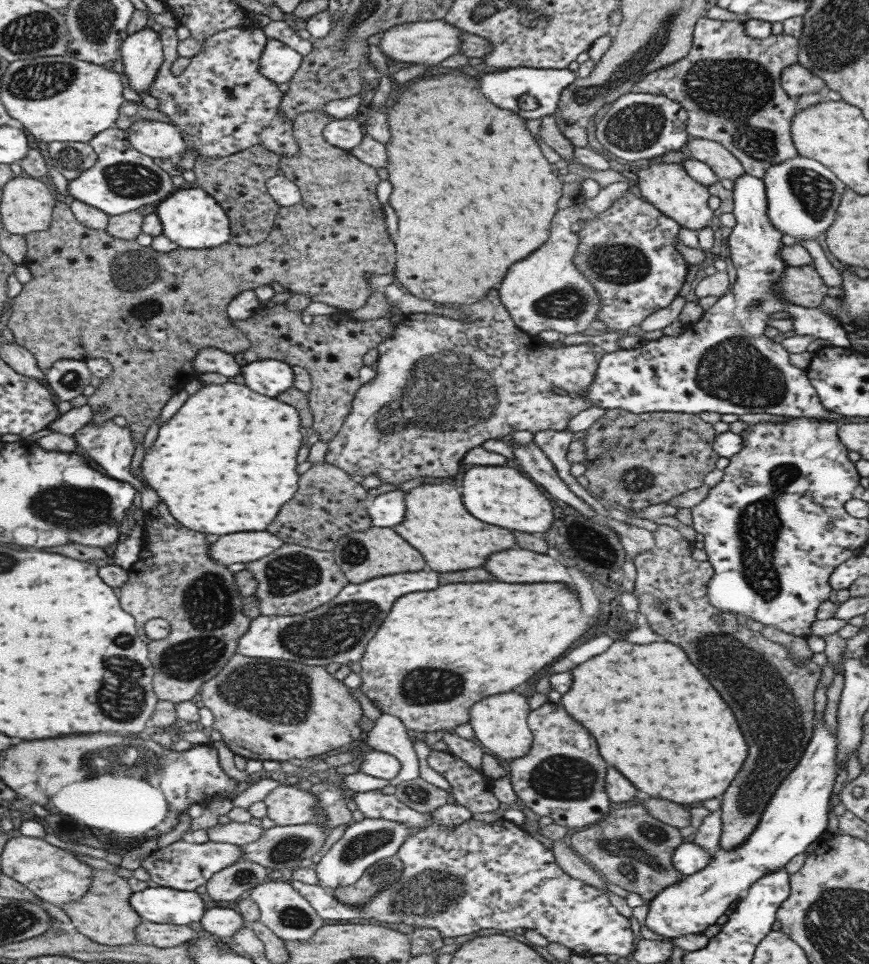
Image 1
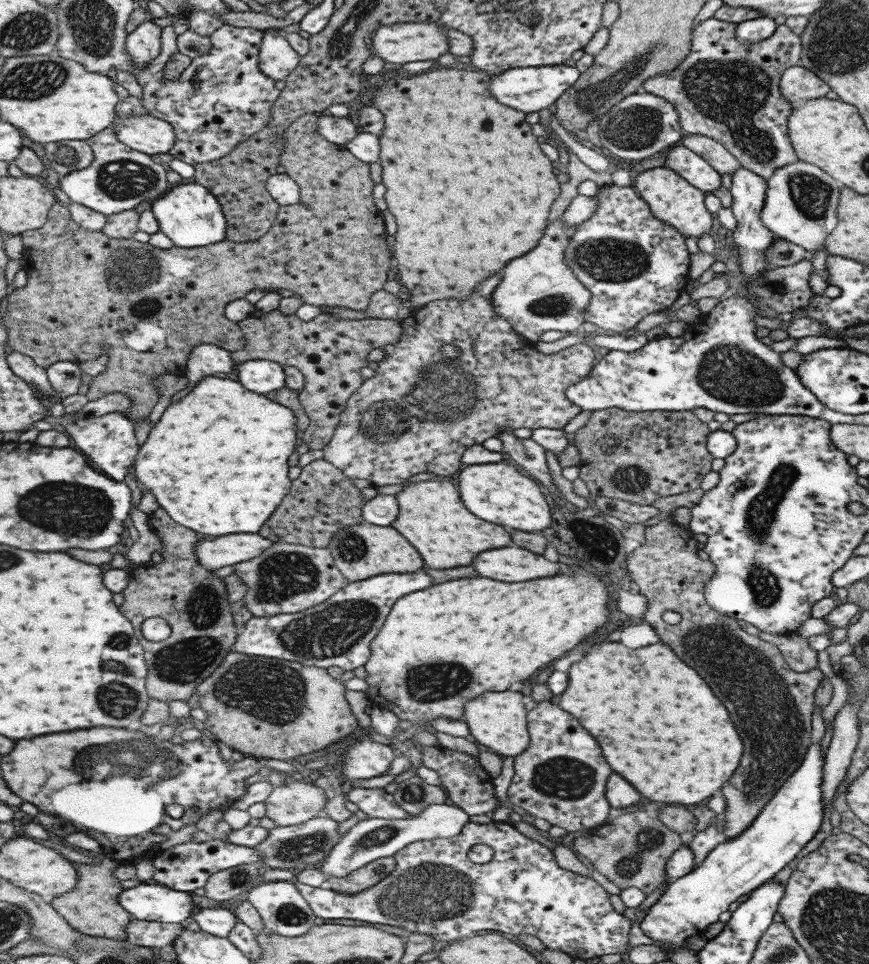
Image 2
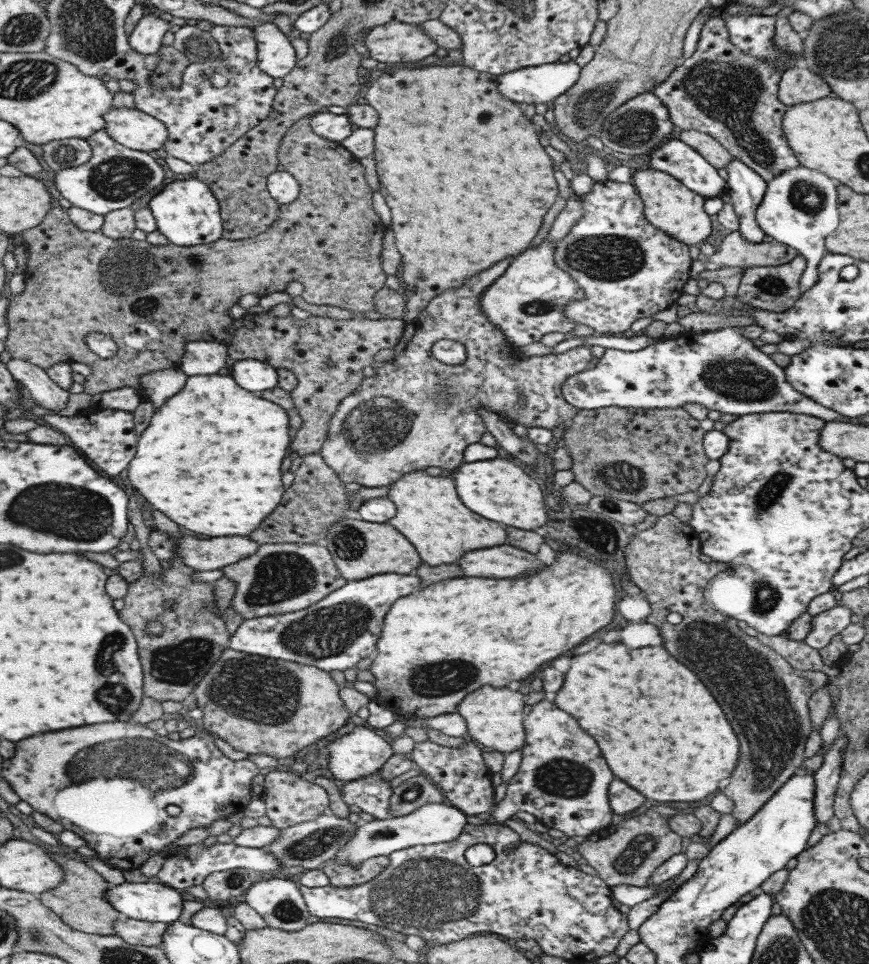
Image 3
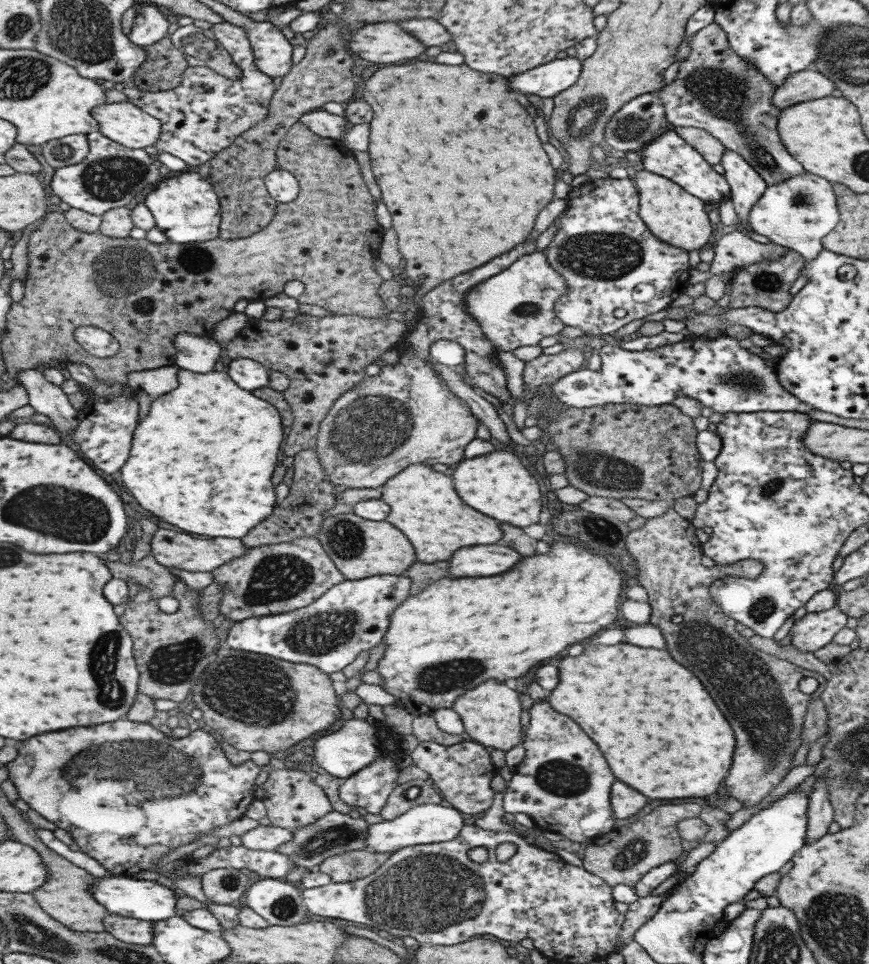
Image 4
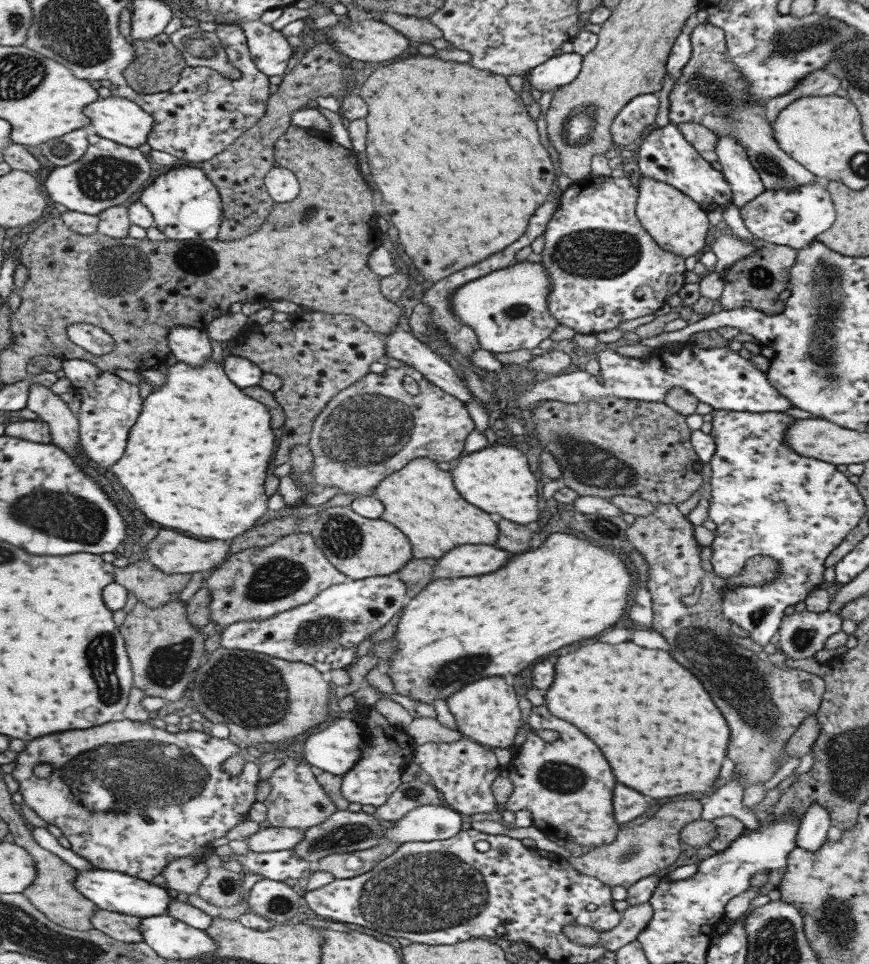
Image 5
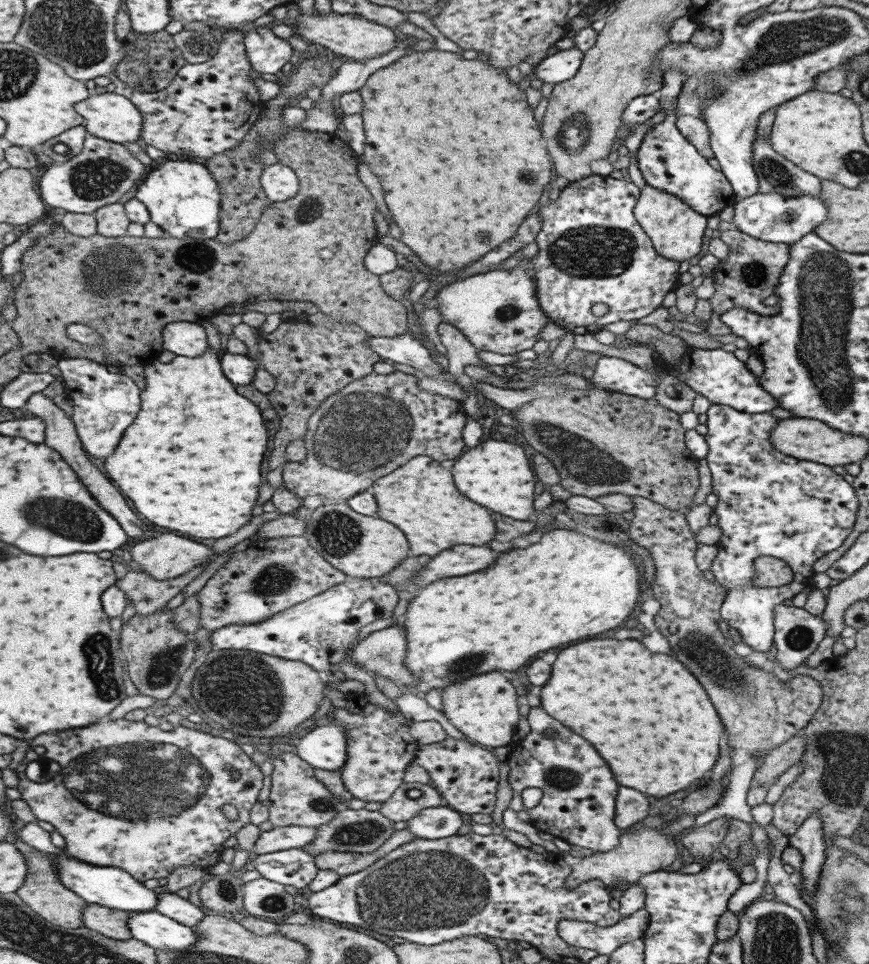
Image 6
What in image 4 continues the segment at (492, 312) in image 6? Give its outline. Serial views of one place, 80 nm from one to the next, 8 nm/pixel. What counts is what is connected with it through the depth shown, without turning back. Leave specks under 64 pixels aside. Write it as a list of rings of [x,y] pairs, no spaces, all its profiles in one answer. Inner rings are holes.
[[[534,251],[532,254],[521,254],[513,264],[510,264],[501,273],[473,286],[473,290],[467,291],[464,296],[464,309],[477,321],[482,334],[488,338],[495,351],[509,352],[521,346],[539,345],[541,338],[559,334],[564,324],[555,316],[553,303],[559,295],[565,295],[567,290],[569,289],[567,289],[563,278],[559,277],[547,263],[545,252]]]

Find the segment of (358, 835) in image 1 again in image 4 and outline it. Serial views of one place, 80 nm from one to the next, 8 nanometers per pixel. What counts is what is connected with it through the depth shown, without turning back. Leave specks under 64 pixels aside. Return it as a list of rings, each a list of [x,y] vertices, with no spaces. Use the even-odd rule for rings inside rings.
[[[419,804],[400,814],[393,820],[384,820],[379,824],[367,826],[367,837],[361,850],[392,853],[404,846],[431,844],[453,840],[464,826],[459,811],[450,806],[437,804]]]

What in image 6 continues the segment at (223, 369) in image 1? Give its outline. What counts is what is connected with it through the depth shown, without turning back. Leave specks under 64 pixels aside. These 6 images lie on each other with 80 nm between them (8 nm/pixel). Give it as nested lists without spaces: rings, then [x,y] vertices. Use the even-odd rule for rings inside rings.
[[[175,321],[164,324],[161,338],[163,351],[176,356],[201,356],[208,347],[203,327],[199,323]]]

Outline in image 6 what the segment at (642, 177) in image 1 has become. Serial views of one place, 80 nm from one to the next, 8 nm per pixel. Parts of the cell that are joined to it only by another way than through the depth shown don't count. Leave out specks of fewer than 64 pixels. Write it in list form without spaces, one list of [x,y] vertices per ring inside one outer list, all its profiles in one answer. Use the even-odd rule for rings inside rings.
[[[648,184],[640,189],[633,207],[633,216],[643,233],[647,234],[653,251],[669,261],[689,261],[701,250],[701,239],[706,227],[706,217],[689,209],[682,200]]]

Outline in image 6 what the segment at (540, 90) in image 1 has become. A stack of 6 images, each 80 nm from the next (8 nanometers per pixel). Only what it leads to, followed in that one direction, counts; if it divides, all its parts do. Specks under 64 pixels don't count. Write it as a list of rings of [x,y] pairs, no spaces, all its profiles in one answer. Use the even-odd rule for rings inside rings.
[[[576,47],[566,50],[558,50],[556,53],[542,58],[534,68],[533,77],[539,78],[549,84],[557,84],[568,81],[579,68],[582,52]]]

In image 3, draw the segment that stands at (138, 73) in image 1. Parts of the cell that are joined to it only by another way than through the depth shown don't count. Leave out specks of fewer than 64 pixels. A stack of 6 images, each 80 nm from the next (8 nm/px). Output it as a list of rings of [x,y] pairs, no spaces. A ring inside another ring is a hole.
[[[145,14],[137,21],[133,30],[128,34],[129,46],[139,54],[155,55],[163,44],[164,34],[169,30],[167,21],[153,14]]]

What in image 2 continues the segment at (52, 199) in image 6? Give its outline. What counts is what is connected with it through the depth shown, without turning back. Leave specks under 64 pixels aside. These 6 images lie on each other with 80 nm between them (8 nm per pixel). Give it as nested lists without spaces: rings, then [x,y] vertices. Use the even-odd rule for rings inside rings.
[[[112,127],[100,130],[93,139],[95,160],[83,170],[74,170],[60,177],[59,186],[69,196],[71,202],[77,202],[101,215],[113,215],[132,210],[135,204],[143,200],[155,200],[170,184],[165,179],[165,170],[149,160],[147,154],[131,150],[117,137]]]

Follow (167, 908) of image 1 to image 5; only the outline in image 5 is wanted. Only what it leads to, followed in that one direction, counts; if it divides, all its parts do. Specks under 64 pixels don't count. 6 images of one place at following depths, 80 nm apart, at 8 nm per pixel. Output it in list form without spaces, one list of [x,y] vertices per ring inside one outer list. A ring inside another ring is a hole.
[[[116,870],[80,871],[80,876],[76,878],[76,886],[79,887],[81,894],[97,903],[98,909],[139,917],[140,919],[165,915],[168,900],[171,898],[170,891],[165,887],[158,887],[149,881],[136,879],[132,875],[123,874]]]

